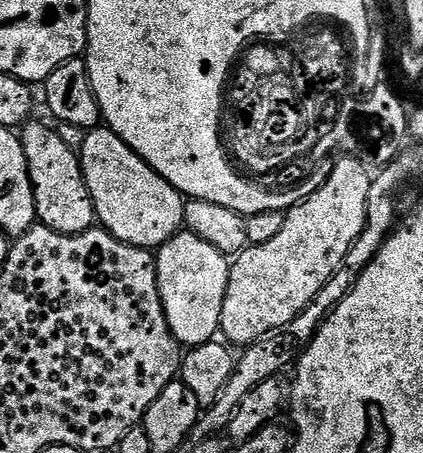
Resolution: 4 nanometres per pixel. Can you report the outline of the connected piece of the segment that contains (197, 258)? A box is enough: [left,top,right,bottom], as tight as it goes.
[156,230,229,346]

